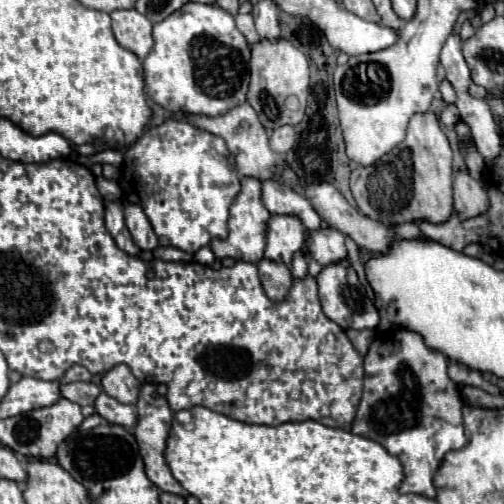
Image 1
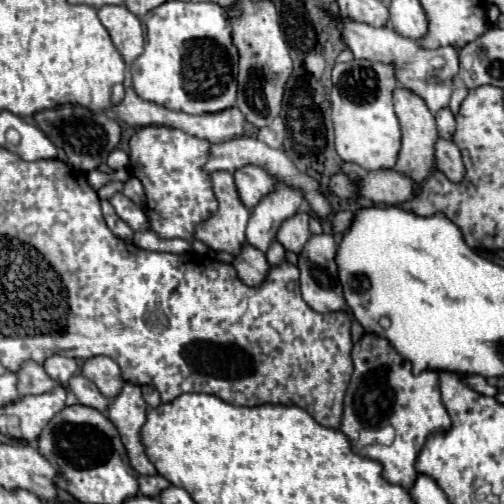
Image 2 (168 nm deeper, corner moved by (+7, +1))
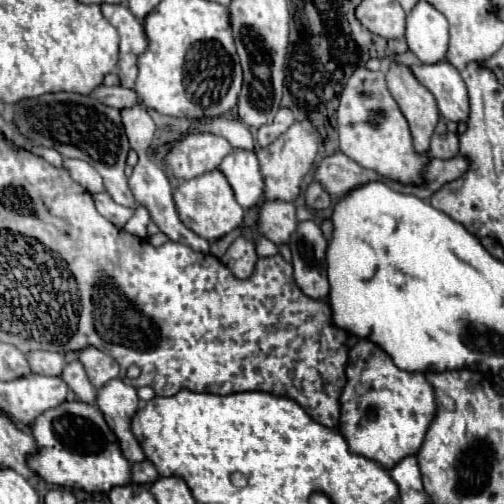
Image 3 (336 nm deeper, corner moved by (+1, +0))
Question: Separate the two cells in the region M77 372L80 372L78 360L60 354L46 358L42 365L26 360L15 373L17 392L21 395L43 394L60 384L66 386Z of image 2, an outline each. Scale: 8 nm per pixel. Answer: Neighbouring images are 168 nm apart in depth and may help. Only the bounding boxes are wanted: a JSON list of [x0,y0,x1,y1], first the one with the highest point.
[[41,354,80,386],[15,360,60,395]]

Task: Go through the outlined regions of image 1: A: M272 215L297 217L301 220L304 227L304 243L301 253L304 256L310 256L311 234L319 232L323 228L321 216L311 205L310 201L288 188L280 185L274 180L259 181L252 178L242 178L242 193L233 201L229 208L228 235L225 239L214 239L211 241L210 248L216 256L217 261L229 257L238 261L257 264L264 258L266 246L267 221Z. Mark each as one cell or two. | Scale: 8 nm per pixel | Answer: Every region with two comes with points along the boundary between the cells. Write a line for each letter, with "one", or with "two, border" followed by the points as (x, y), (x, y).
A: two, border (262, 182), (262, 203), (272, 213)

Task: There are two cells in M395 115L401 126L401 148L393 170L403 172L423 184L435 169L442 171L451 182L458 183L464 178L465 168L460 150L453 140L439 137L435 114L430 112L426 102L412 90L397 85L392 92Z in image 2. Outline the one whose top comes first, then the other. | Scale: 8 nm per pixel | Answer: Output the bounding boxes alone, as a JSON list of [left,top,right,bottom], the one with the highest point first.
[[392,84,439,184],[434,137,465,183]]

